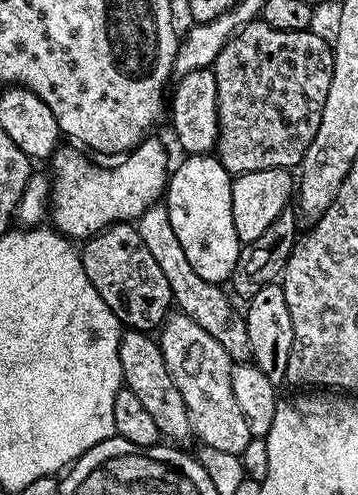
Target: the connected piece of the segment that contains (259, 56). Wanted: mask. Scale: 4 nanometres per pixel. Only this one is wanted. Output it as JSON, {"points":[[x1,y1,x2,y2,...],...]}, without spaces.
{"points":[[255,18,249,24,239,28,230,40,220,50,220,54,215,58,212,65,214,77,216,78,216,90,218,91,218,143,216,145,216,155,218,161,232,174,244,172,255,172,256,170,272,170,273,168,285,168,294,170,301,165,304,154,316,138,316,130,320,130,320,118,324,114,324,98,328,98,328,86,332,82,332,66,334,65,334,50,329,39,317,36,314,30,305,32,285,32,276,30,268,26,261,18]]}

